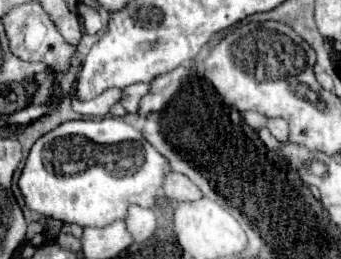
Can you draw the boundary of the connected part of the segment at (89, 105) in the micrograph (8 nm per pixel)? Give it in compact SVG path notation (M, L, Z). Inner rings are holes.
M109 88L105 90L101 96L93 98L93 100L79 100L77 96L73 96L73 110L83 114L83 116L95 116L95 118L103 118L109 108L119 102L123 90L121 88Z

